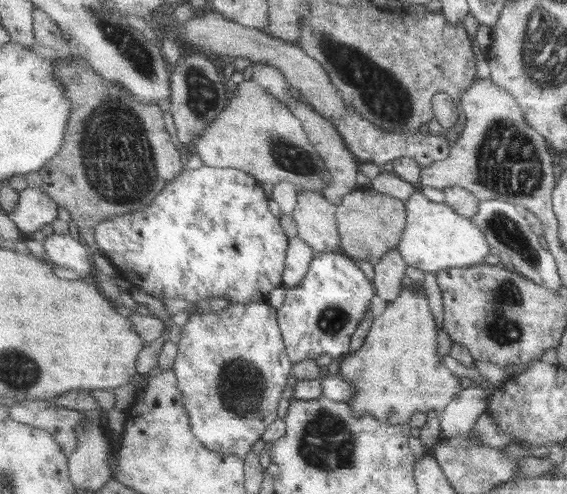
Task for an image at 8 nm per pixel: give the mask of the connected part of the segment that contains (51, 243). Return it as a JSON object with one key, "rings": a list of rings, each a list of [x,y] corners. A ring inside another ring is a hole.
{"rings":[[[52,233],[46,237],[43,246],[48,254],[48,261],[57,269],[70,268],[80,278],[89,278],[94,265],[90,248],[84,242],[76,240],[70,235]]]}

